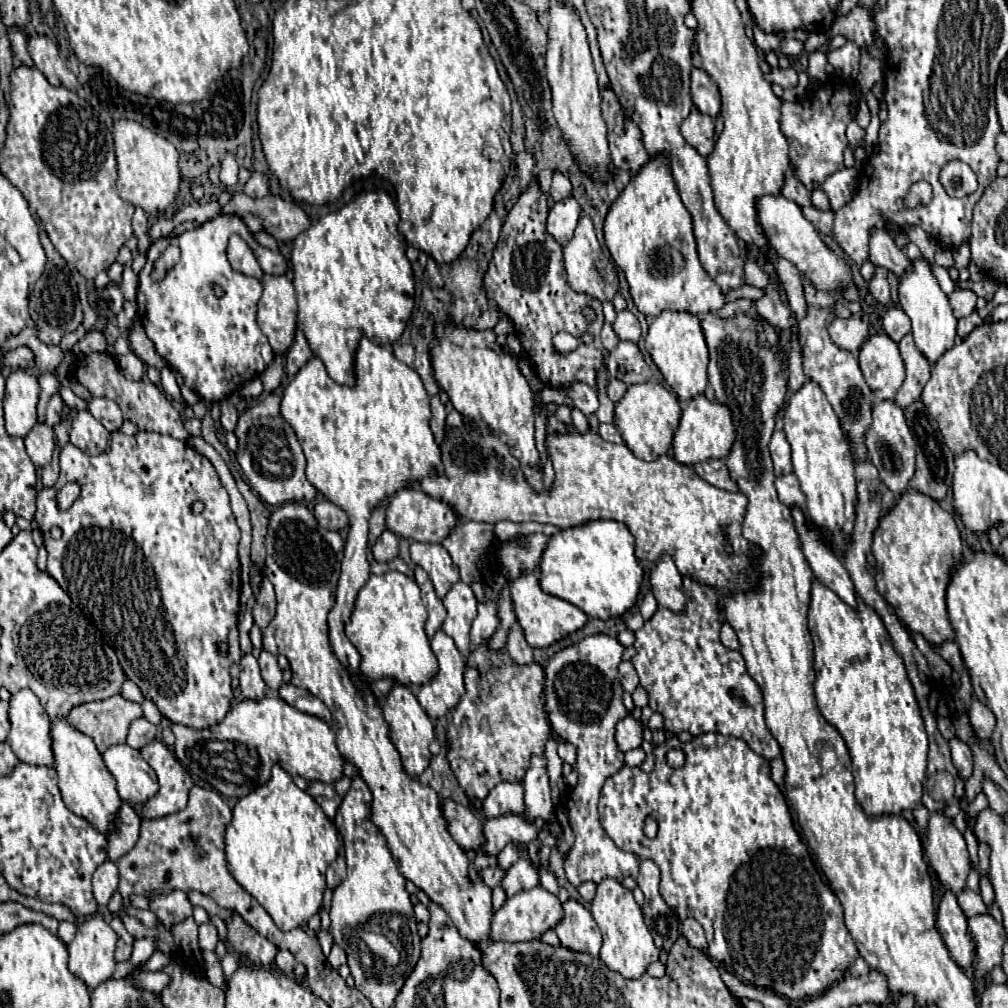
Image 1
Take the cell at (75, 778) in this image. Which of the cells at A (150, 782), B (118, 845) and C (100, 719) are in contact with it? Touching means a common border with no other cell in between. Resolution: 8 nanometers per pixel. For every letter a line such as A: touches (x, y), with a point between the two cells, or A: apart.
A: touches (111, 776)
B: touches (114, 817)
C: touches (84, 734)

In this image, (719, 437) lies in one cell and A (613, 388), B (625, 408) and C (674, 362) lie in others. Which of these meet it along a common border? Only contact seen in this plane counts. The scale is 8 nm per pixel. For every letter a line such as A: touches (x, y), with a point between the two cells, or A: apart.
A: apart
B: touches (675, 431)
C: touches (696, 396)

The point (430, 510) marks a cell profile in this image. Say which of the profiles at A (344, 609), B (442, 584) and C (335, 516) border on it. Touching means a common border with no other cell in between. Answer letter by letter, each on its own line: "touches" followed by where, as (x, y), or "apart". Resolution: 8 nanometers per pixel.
A: touches (399, 488)
B: touches (426, 542)
C: apart

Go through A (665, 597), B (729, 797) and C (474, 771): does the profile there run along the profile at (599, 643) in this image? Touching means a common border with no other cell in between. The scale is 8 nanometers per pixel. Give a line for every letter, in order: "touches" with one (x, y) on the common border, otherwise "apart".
A: apart
B: touches (601, 823)
C: touches (544, 701)

